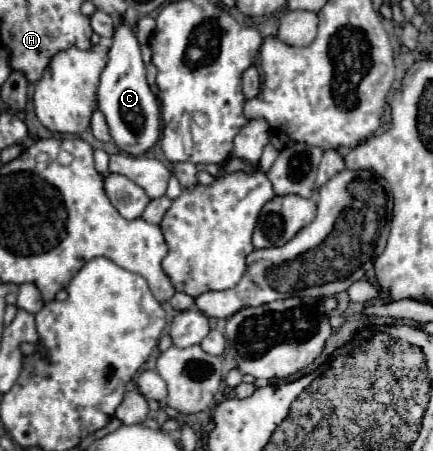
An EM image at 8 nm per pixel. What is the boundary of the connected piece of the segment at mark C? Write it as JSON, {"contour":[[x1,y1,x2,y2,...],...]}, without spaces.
{"contour":[[126,19,120,21,112,37,108,63,100,75,98,103,100,111,106,117,110,135,122,153,144,155,150,147,154,147,154,143,160,137,160,107,156,95,148,87,140,45,136,41,132,25]]}

